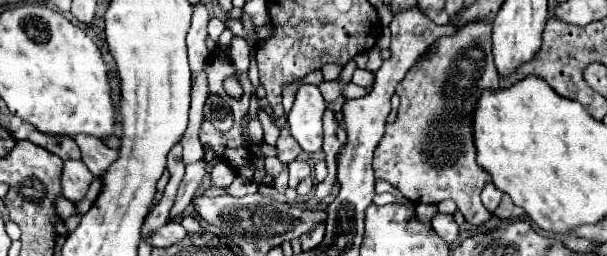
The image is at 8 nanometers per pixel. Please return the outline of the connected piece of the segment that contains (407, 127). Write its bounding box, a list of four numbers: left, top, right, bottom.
[374,19,500,225]

